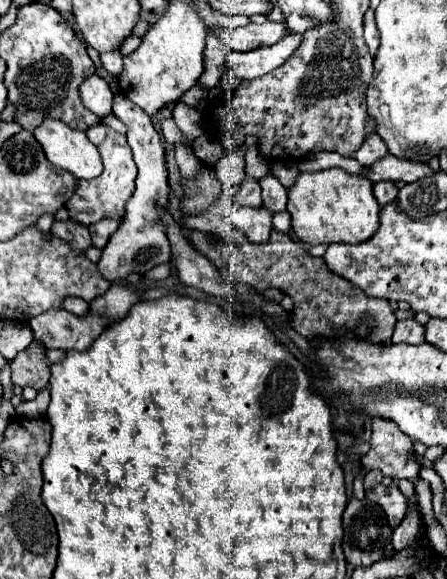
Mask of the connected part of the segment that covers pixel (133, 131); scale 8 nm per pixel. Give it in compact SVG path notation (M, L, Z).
M121 93L113 99L113 113L129 127L127 131L127 143L133 149L133 157L139 169L137 175L137 189L131 195L131 199L125 205L125 217L115 231L115 235L109 239L107 247L101 253L99 259L99 271L107 281L117 281L127 277L129 273L141 273L145 275L149 269L161 263L171 261L171 243L167 239L165 223L161 221L161 209L167 209L169 205L169 183L167 183L167 163L165 163L165 145L161 141L161 135L155 131L151 119L147 113L143 113L137 105L133 105L129 99L125 99Z

